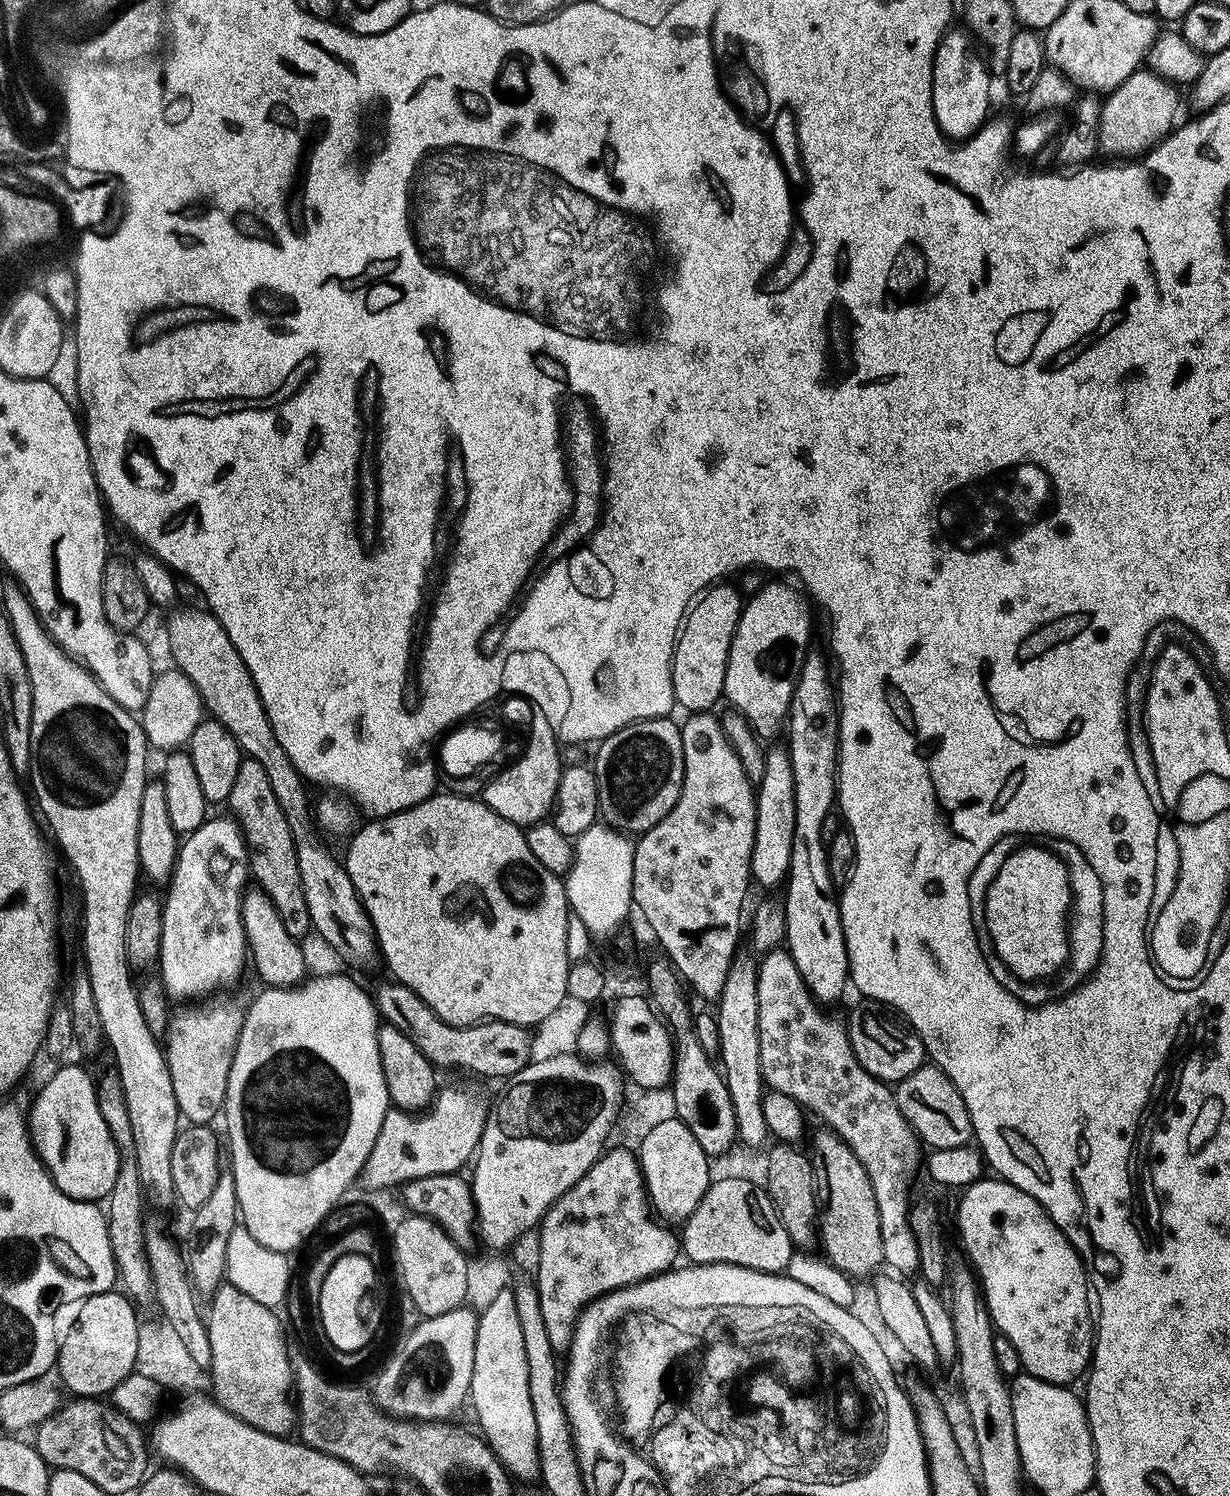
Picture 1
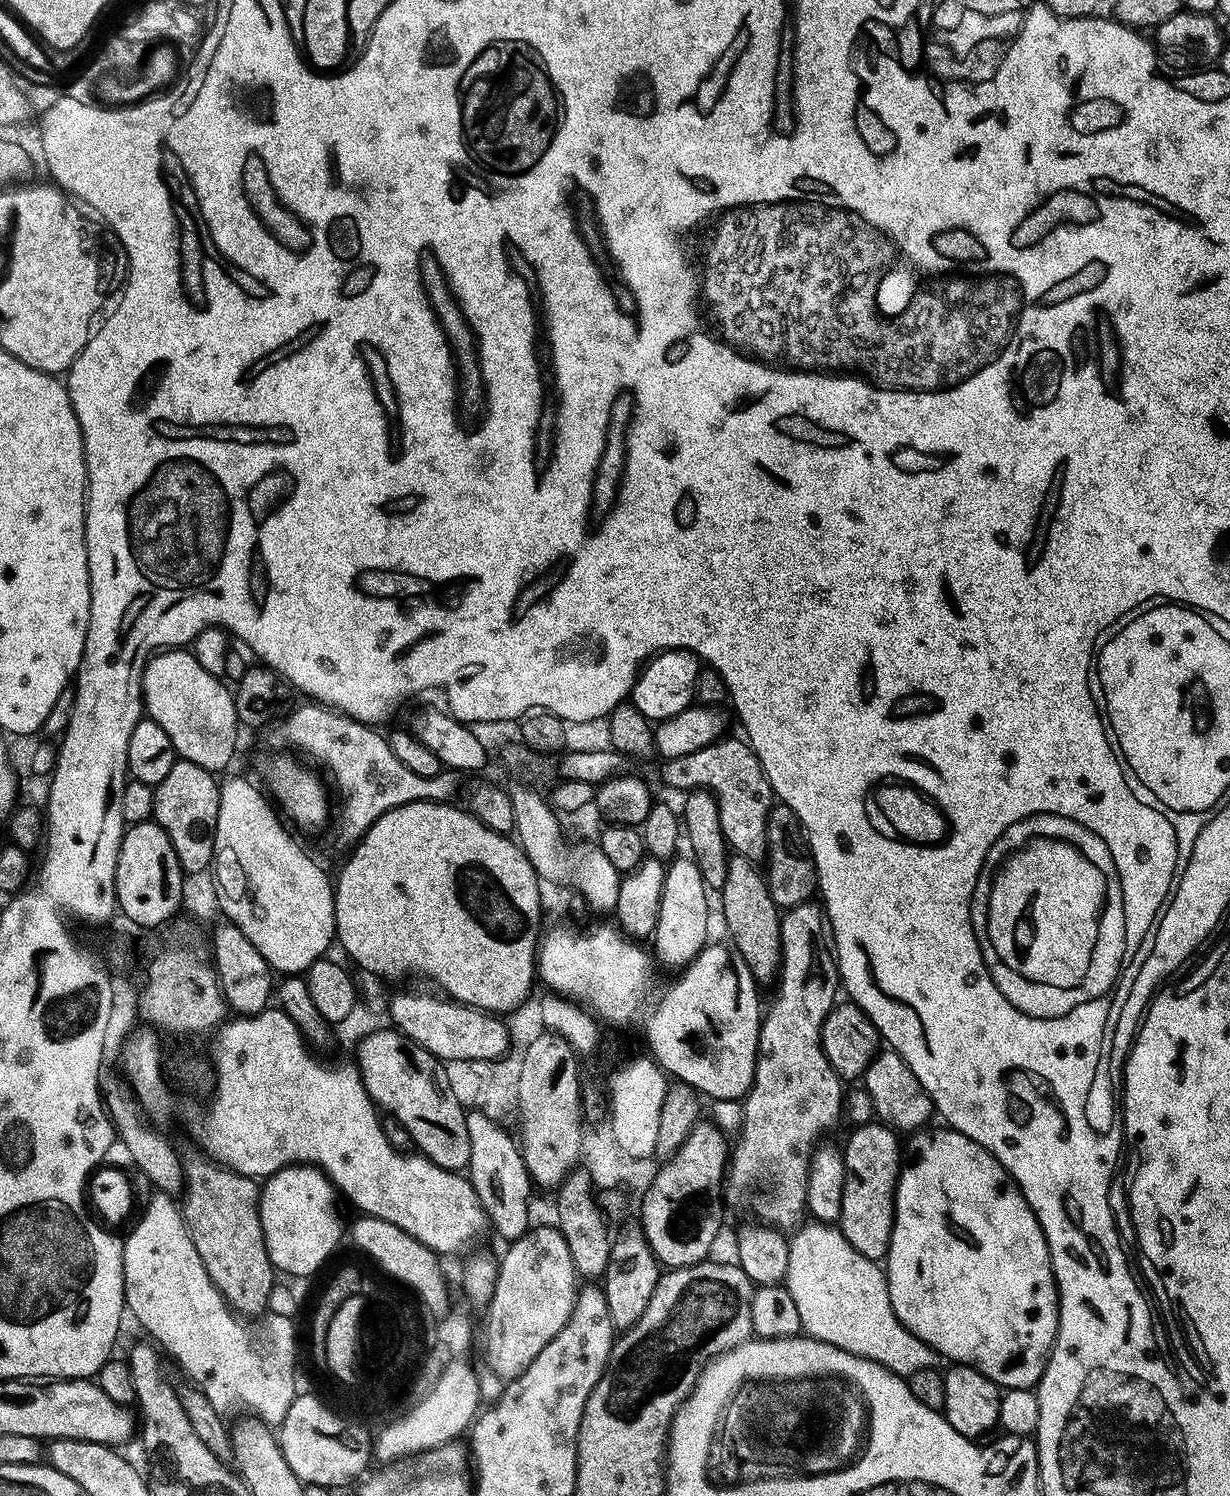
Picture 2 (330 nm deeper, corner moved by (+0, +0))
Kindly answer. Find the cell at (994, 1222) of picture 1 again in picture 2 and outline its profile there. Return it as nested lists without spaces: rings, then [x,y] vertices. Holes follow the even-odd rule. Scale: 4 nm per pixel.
[[[931,1128],[917,1131],[909,1139],[913,1140],[906,1144],[900,1166],[900,1179],[896,1182],[896,1217],[892,1223],[892,1237],[886,1257],[886,1275],[894,1314],[906,1326],[906,1330],[929,1344],[936,1351],[937,1357],[944,1359],[945,1356],[953,1365],[972,1367],[1004,1390],[1035,1389],[1044,1373],[1044,1365],[1048,1363],[1048,1356],[1052,1353],[1052,1343],[1056,1340],[1056,1330],[1060,1326],[1060,1293],[1056,1291],[1056,1275],[1052,1269],[1044,1231],[1022,1190],[993,1158],[991,1152],[954,1128]]]

